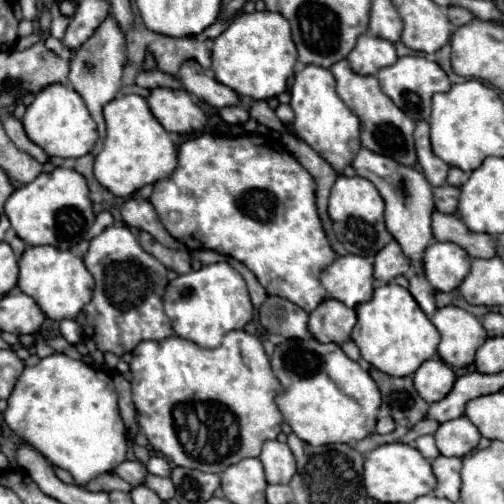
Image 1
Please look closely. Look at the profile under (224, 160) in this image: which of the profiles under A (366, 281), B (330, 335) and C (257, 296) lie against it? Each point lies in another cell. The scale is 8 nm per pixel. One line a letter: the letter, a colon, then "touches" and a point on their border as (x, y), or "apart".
A: touches (320, 274)
B: touches (318, 304)
C: touches (250, 271)

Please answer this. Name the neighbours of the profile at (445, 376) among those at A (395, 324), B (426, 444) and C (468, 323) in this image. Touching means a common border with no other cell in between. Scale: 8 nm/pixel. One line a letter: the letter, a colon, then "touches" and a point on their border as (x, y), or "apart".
A: touches (422, 363)
B: apart
C: touches (444, 362)

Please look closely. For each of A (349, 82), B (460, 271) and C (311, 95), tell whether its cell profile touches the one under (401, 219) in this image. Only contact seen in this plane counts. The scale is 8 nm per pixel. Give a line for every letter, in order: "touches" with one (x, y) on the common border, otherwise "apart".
A: touches (388, 157)
B: touches (423, 257)
C: touches (355, 155)

